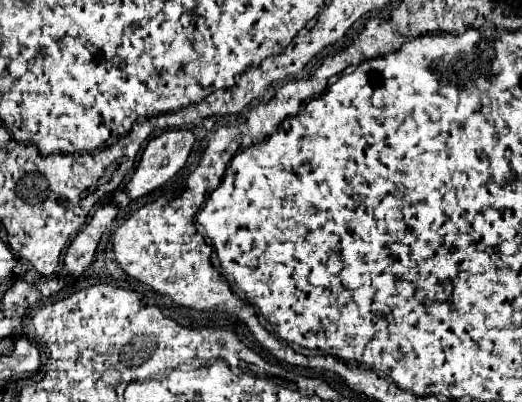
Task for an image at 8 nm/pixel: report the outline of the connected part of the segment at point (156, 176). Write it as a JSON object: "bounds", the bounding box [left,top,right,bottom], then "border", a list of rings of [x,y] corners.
{"bounds":[112,129,196,206],"border":[[[174,129],[174,131],[164,131],[162,135],[150,139],[148,147],[144,149],[142,157],[140,157],[140,163],[132,175],[132,179],[128,181],[126,187],[119,193],[115,193],[112,202],[116,205],[127,206],[133,200],[145,196],[146,193],[158,189],[160,185],[164,185],[170,179],[174,177],[186,163],[190,151],[192,151],[192,145],[194,145],[196,137],[192,131],[188,129]]]}

